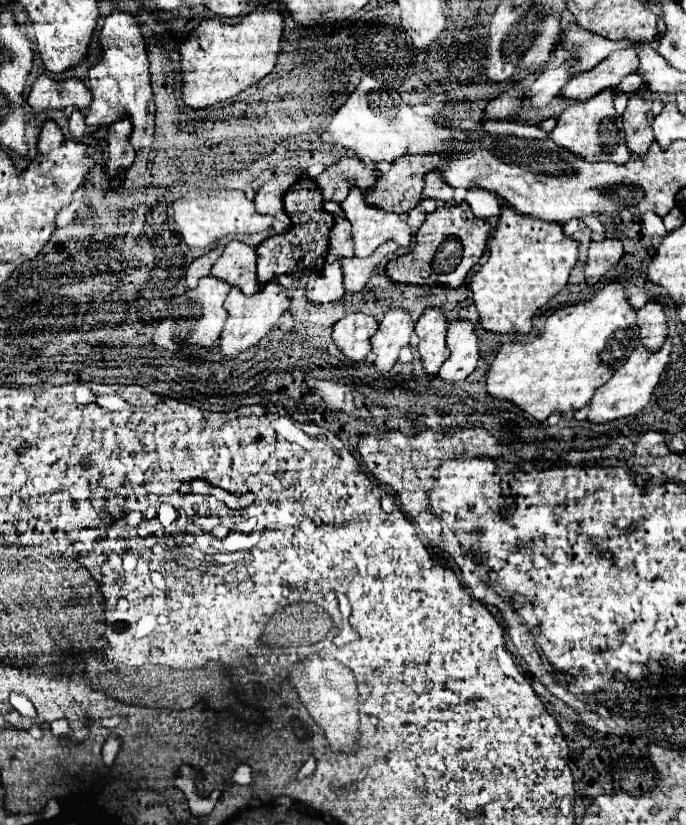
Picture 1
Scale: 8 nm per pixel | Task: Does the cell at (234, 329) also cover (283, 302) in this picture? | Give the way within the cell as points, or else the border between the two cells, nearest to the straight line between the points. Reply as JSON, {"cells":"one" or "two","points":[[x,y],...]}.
{"cells":"one","points":[[260,321]]}

